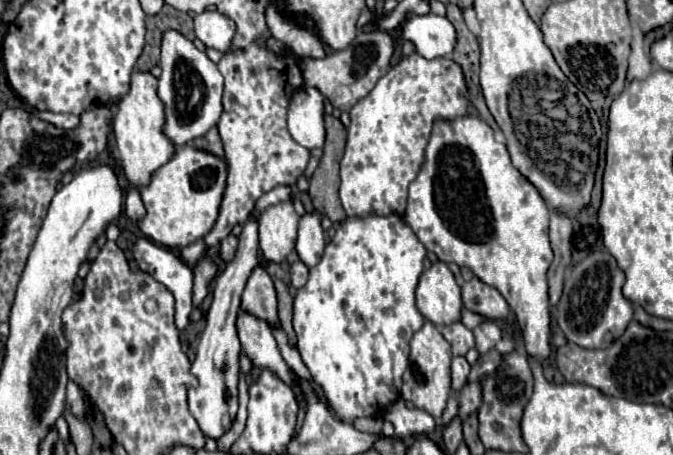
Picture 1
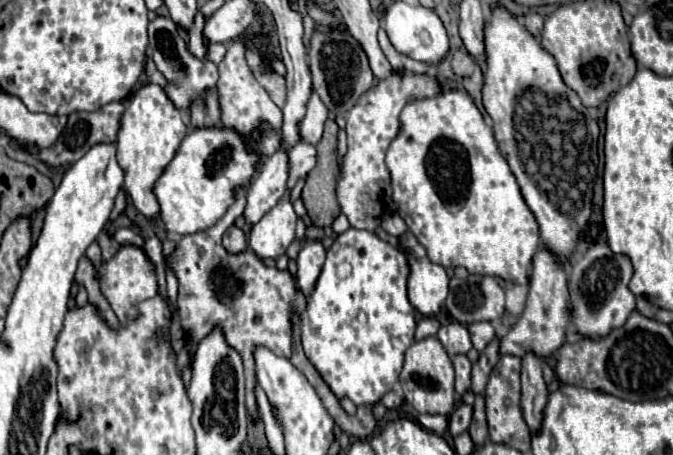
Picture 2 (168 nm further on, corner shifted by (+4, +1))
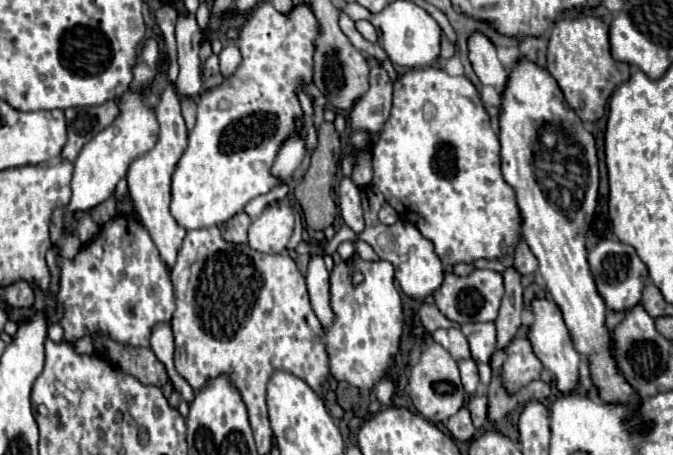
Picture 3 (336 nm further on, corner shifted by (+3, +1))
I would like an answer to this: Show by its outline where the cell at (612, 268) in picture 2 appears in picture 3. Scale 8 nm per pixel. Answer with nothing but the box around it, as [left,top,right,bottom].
[588,240,646,312]

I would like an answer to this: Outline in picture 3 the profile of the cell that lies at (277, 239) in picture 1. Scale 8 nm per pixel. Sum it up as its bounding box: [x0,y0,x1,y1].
[248,202,294,254]

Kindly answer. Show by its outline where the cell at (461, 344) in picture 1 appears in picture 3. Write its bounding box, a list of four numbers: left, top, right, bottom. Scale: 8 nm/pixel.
[448,328,470,360]

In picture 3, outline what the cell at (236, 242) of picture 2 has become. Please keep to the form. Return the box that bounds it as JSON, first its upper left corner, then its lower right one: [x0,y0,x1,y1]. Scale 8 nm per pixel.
[222,212,250,244]

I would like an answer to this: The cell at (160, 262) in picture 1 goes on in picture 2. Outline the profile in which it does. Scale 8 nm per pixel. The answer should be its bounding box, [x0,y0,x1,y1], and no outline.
[113,228,143,246]

